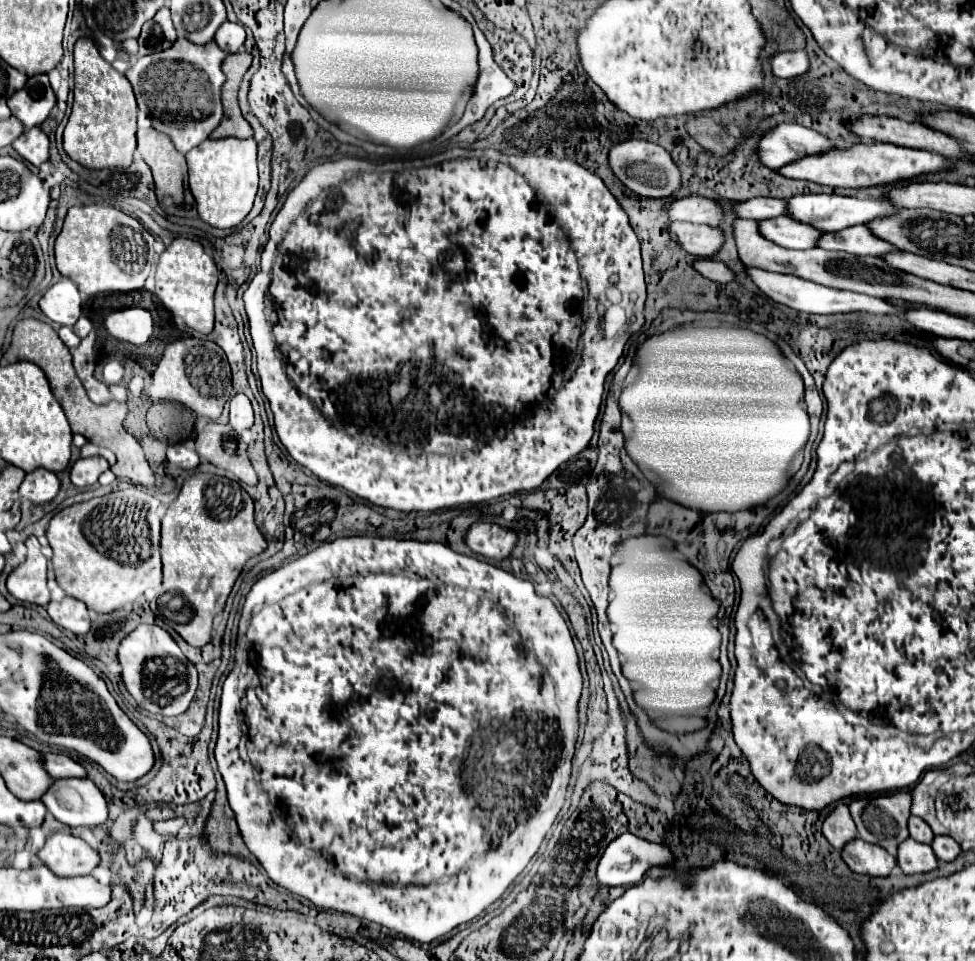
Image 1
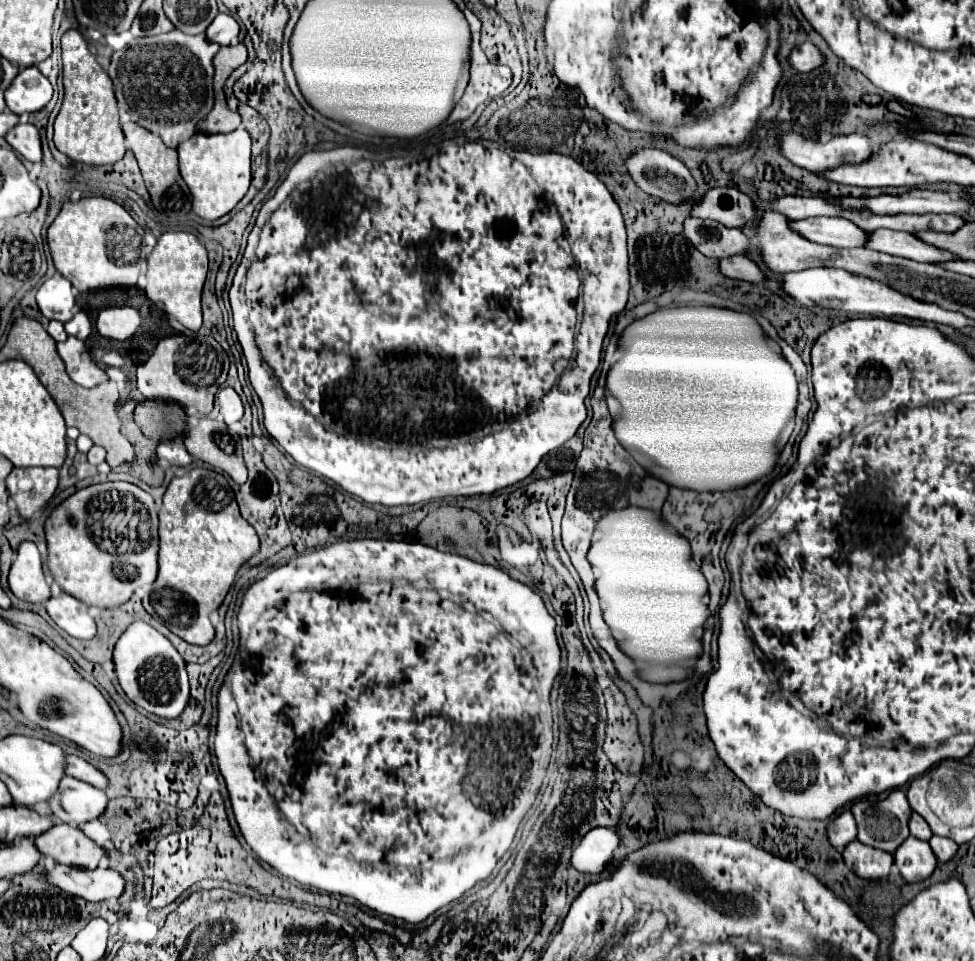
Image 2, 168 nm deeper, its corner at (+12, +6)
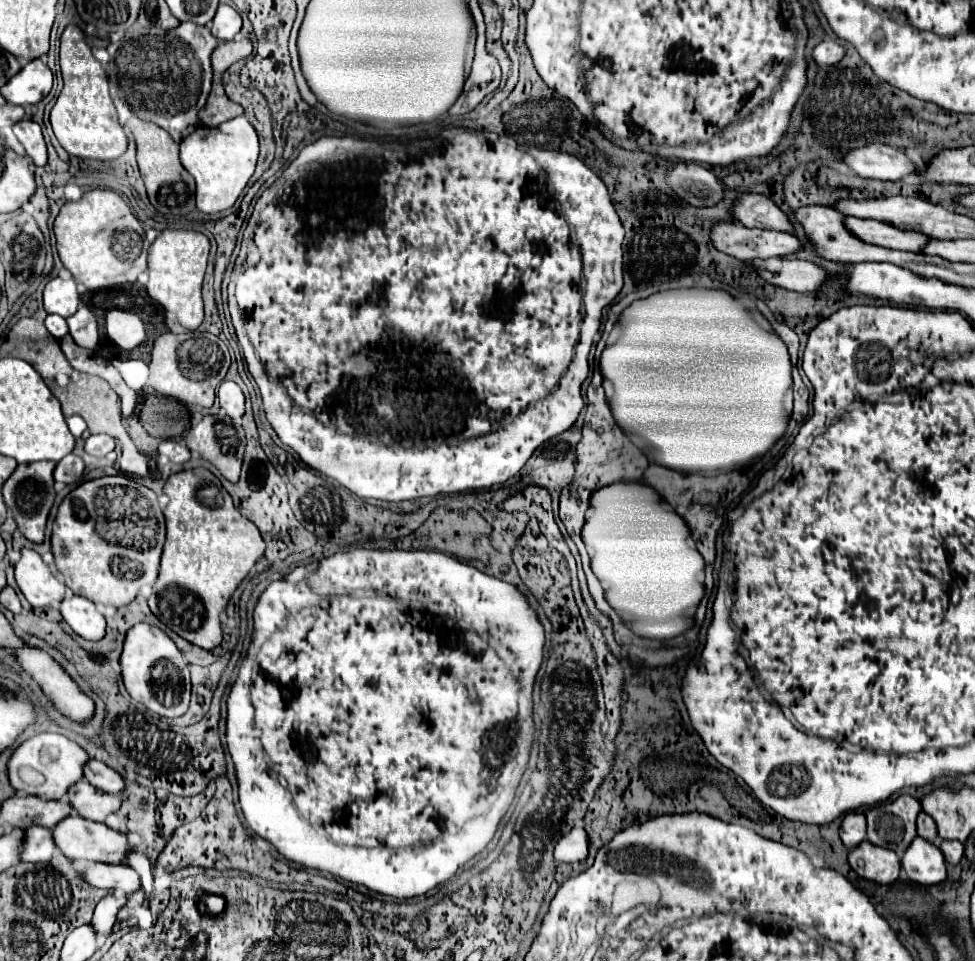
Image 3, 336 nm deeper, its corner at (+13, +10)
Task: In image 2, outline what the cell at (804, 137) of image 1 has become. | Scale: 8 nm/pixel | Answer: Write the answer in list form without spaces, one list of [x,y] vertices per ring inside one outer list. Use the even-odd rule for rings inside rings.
[[[795,131],[783,133],[779,139],[783,157],[809,171],[825,171],[839,167],[843,163],[859,165],[875,153],[871,139],[865,135],[861,137],[857,133],[833,137],[829,143],[805,139],[801,133]]]

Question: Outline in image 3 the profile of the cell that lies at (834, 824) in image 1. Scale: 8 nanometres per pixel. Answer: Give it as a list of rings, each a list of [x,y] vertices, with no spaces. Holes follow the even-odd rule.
[[[858,811],[848,813],[842,819],[842,825],[840,825],[842,843],[848,849],[854,849],[858,843],[864,841],[864,835],[866,835],[866,817],[862,813],[858,813]]]

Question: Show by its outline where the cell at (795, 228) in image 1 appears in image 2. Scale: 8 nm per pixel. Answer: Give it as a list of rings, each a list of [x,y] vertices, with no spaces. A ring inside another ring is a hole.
[[[809,217],[791,223],[809,241],[831,247],[865,247],[869,233],[841,217]]]

